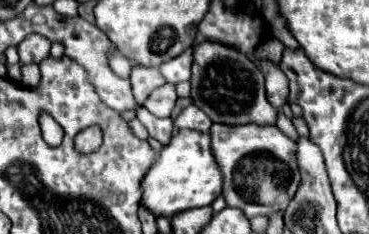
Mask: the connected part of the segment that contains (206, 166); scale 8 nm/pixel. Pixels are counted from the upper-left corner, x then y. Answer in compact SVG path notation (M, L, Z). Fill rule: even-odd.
M177 132L167 146L159 152L159 158L143 178L141 204L155 216L171 218L177 212L189 208L209 206L221 194L221 172L211 152L209 134L201 132Z

